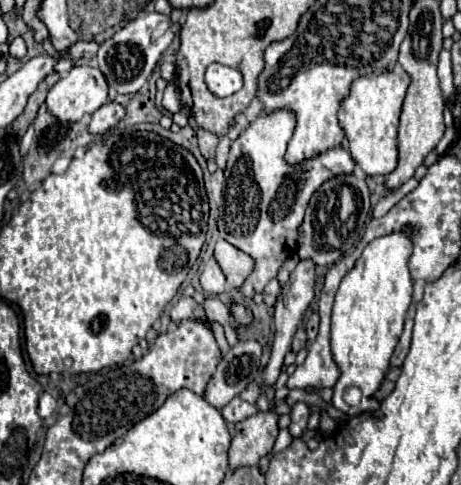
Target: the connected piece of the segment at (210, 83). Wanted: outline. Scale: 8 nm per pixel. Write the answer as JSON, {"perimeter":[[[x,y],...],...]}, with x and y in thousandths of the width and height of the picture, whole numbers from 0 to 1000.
{"perimeter":[[[460,130],[443,155],[447,179],[469,200],[495,200],[525,184],[525,151],[516,142]]]}

